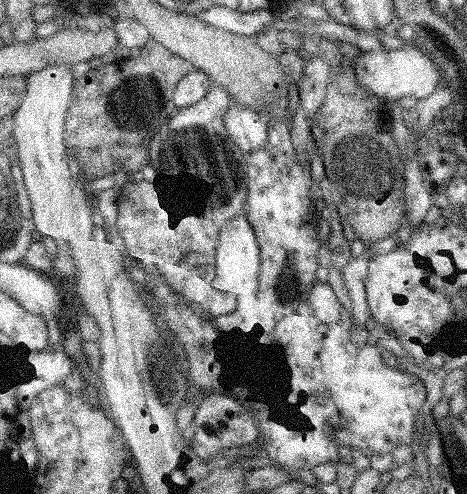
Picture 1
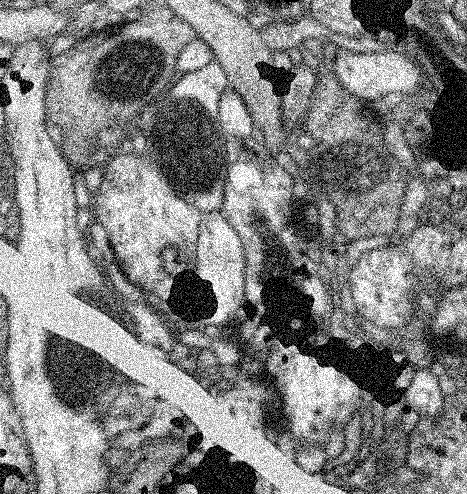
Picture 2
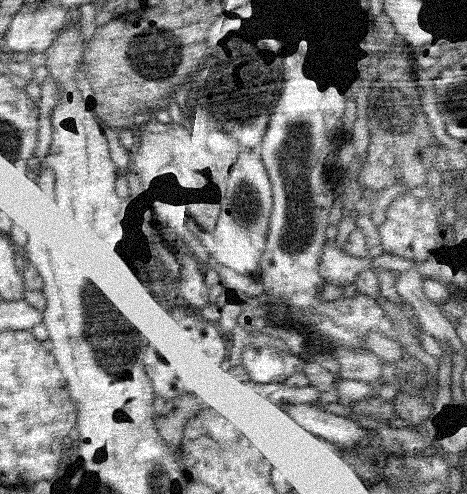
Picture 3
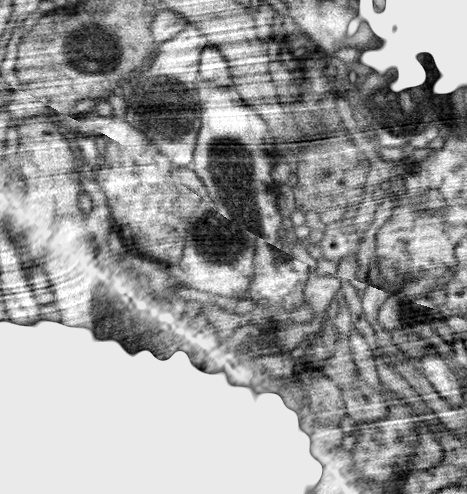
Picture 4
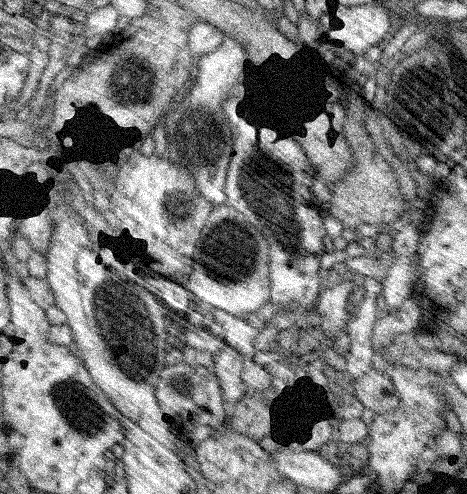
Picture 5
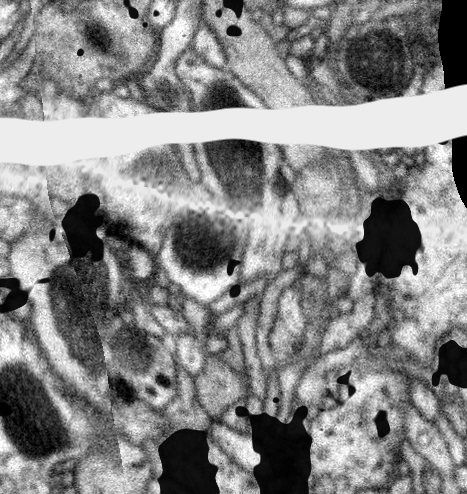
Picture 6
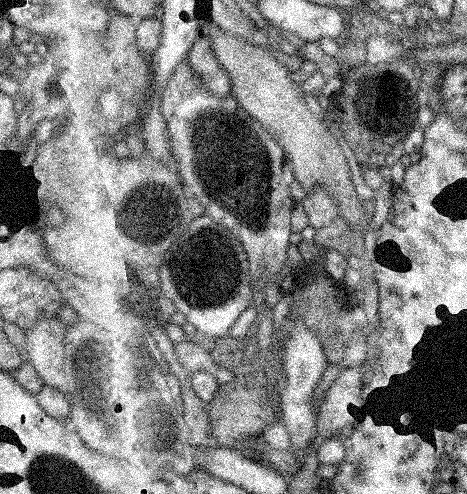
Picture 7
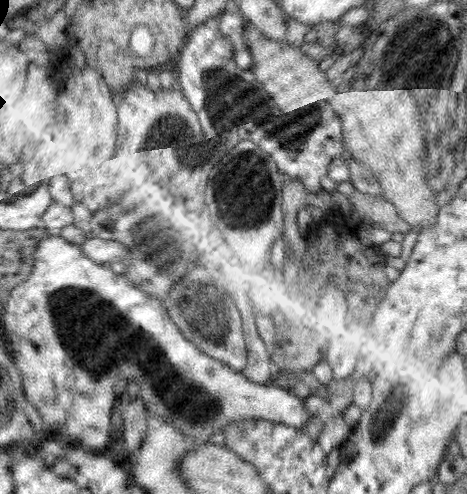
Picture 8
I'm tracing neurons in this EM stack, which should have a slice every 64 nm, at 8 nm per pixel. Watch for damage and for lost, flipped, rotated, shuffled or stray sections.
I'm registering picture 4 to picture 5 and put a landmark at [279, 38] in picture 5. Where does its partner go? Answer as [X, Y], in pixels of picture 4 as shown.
[235, 11]

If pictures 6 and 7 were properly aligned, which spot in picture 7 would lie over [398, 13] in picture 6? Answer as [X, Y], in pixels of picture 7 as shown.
[407, 61]

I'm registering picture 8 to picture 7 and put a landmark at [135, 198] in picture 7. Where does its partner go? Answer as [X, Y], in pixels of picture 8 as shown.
[157, 135]

